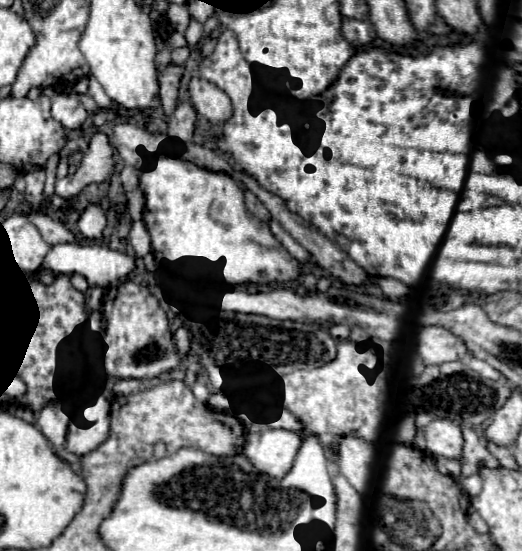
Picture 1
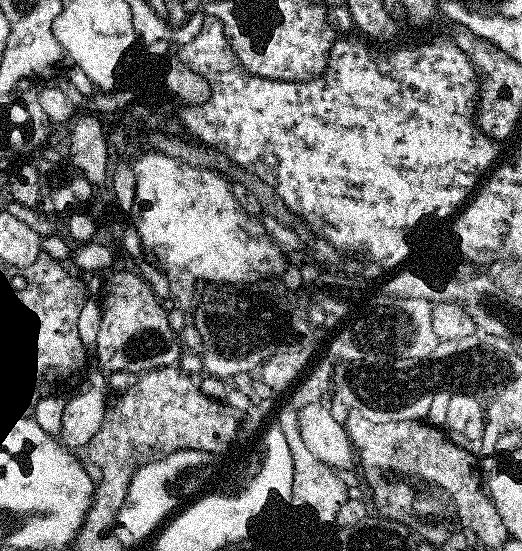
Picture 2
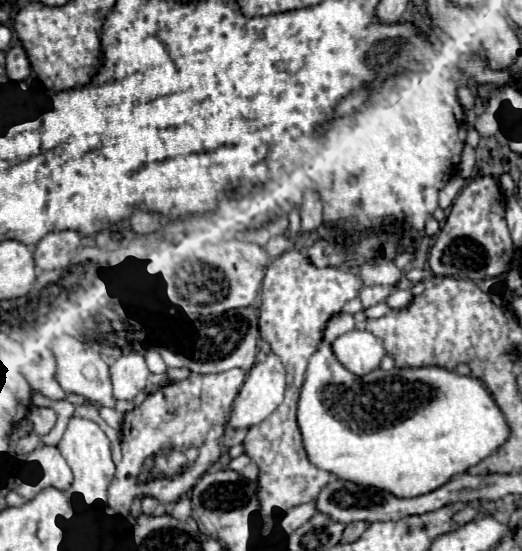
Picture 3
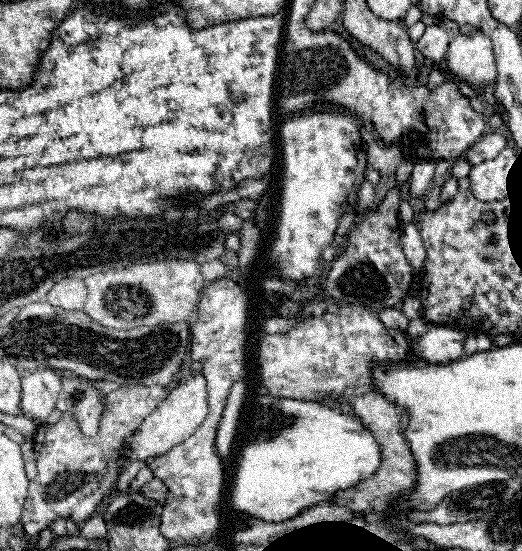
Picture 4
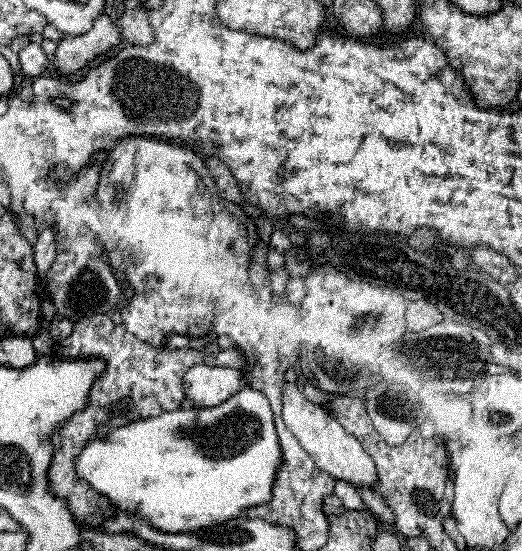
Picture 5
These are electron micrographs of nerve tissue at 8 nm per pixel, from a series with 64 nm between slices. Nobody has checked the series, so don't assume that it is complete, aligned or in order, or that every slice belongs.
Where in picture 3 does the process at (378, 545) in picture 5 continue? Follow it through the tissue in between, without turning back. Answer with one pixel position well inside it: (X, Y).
(183, 510)

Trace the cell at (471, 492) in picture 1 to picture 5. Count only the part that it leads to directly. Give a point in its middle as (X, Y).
(503, 403)

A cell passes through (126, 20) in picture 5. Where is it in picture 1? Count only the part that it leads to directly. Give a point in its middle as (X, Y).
(213, 105)

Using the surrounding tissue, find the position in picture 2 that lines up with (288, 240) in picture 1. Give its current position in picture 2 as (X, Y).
(275, 229)

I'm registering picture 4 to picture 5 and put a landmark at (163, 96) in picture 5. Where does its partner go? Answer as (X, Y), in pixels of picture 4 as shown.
(302, 76)

